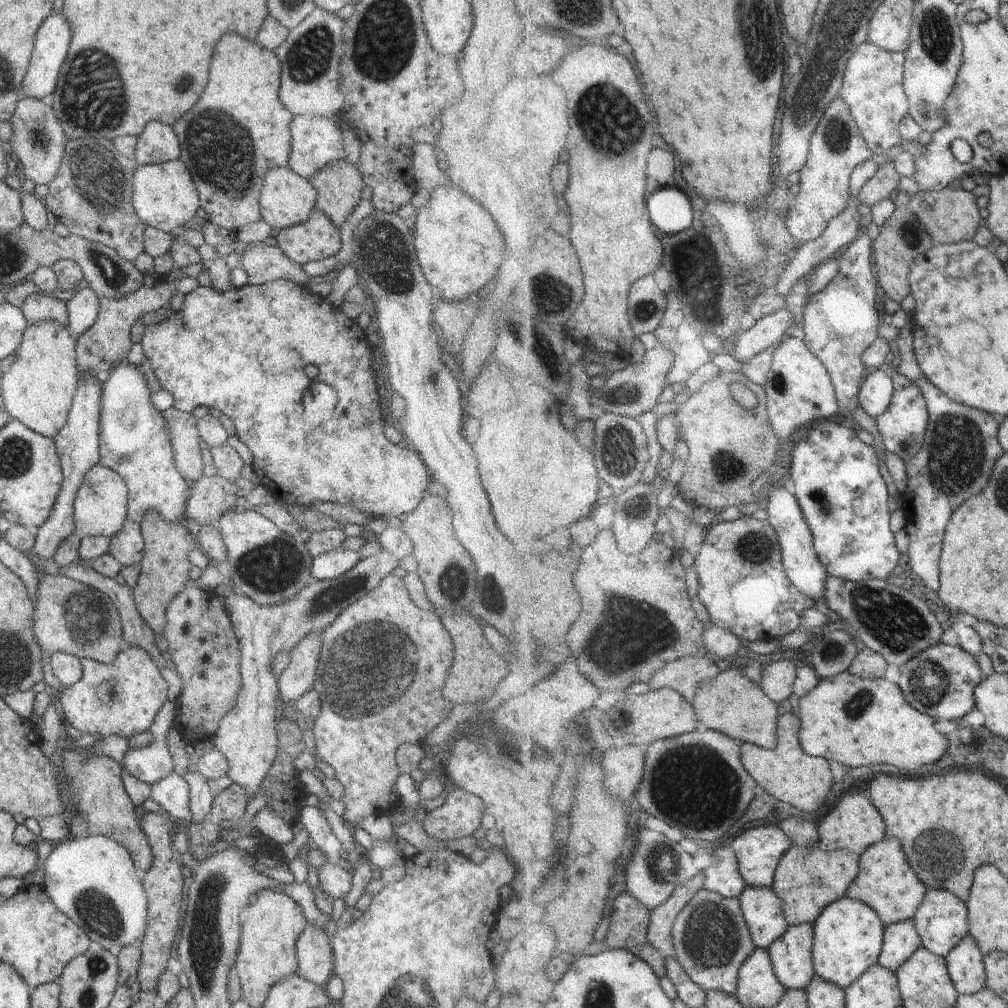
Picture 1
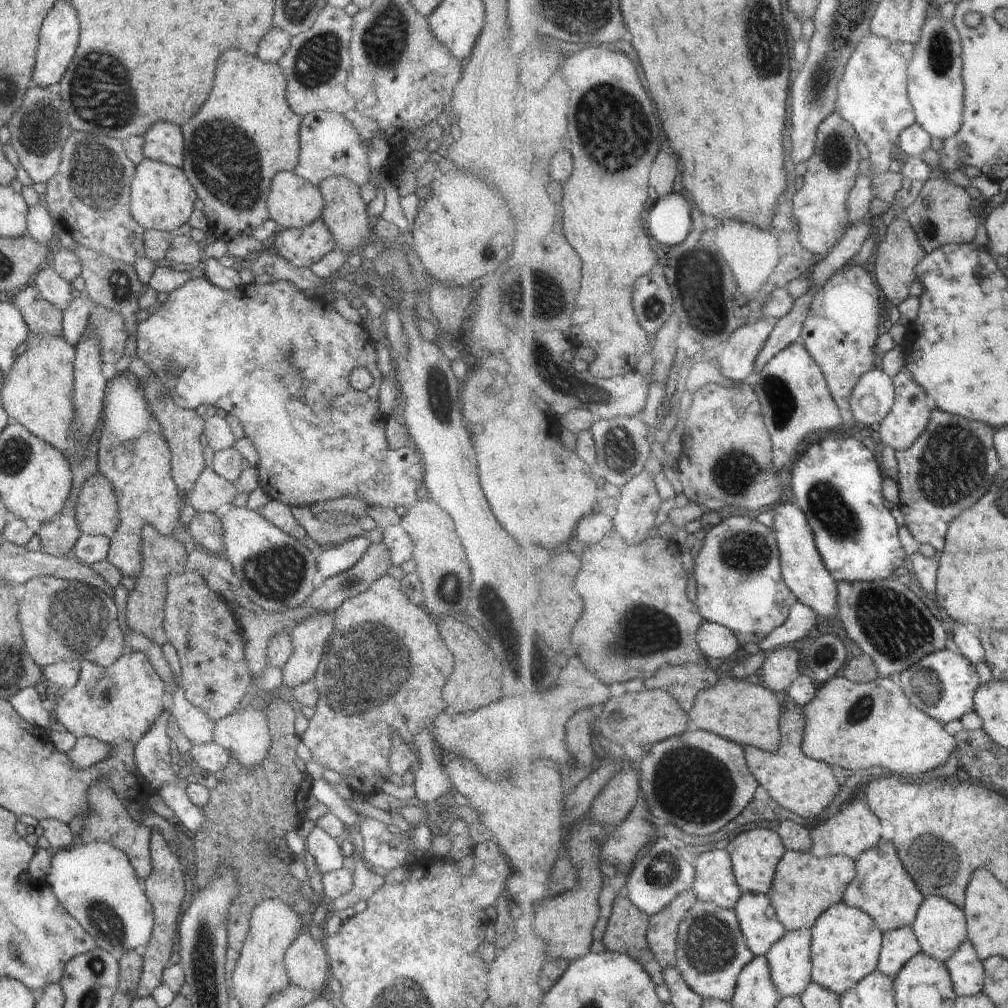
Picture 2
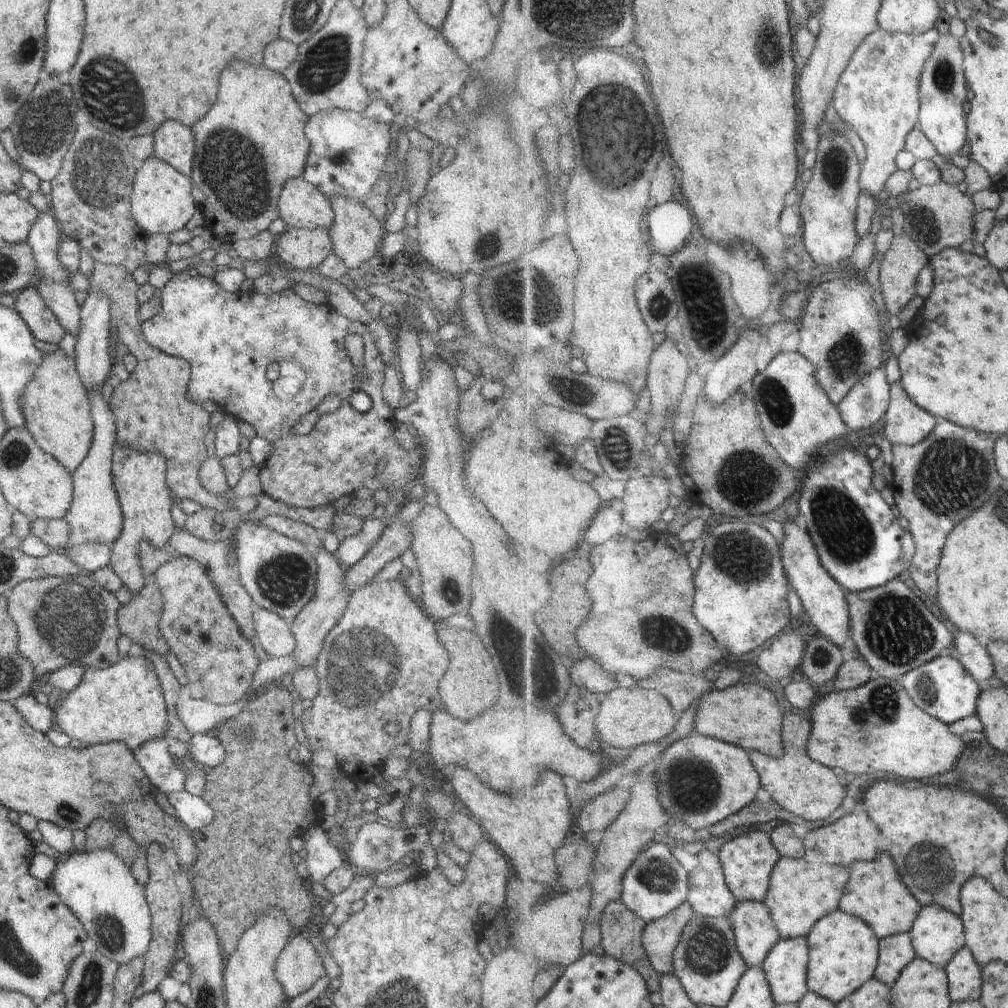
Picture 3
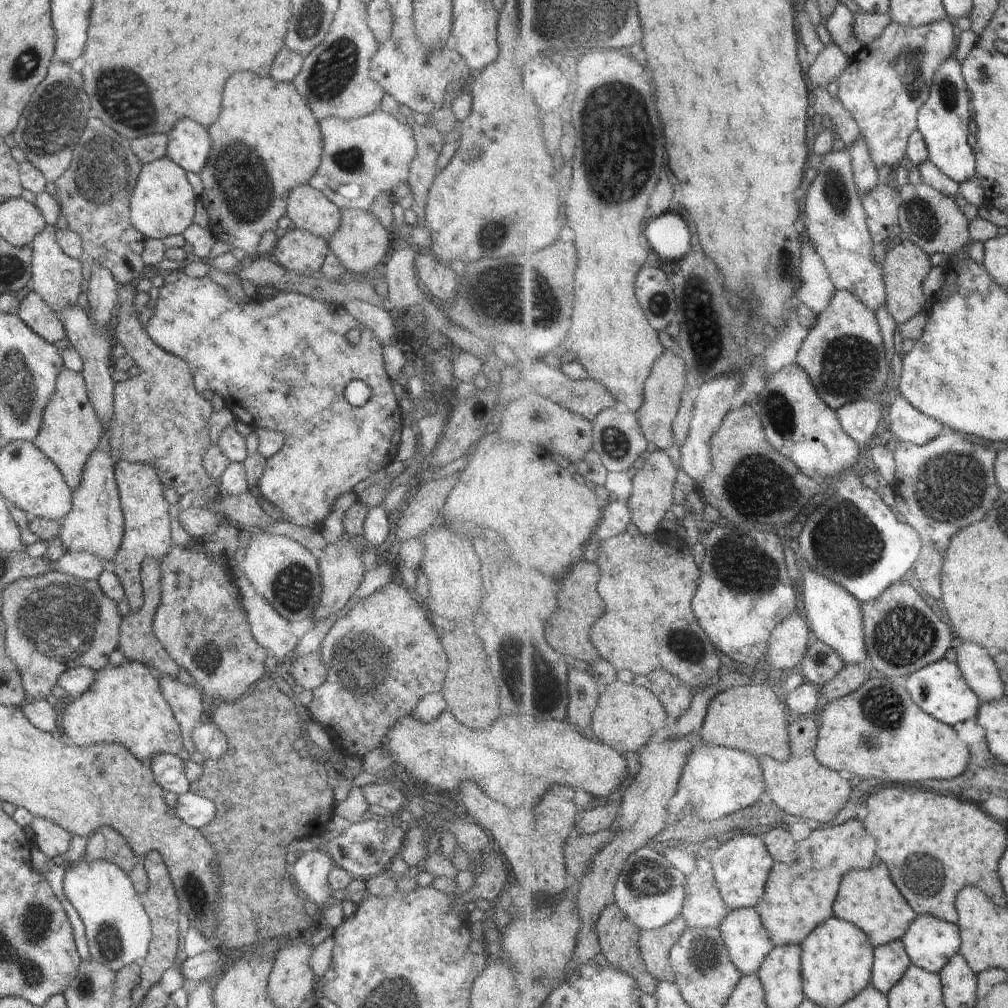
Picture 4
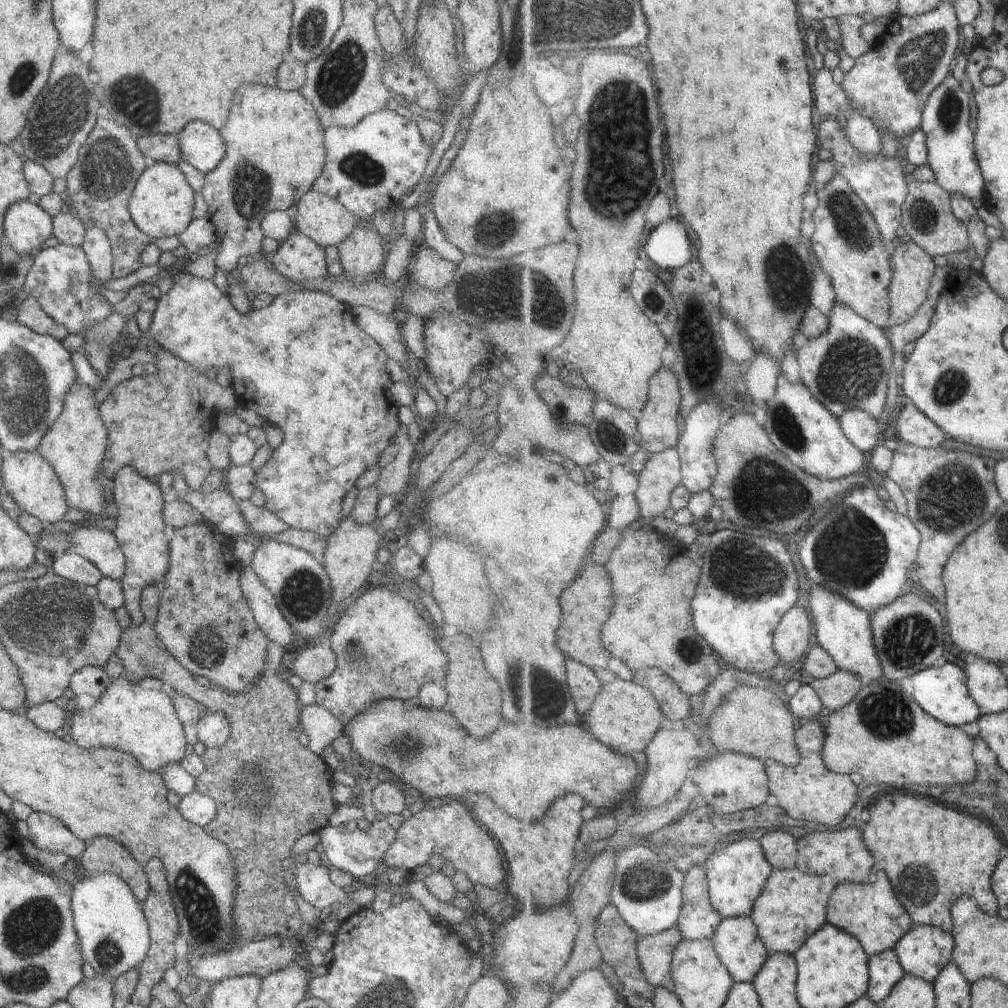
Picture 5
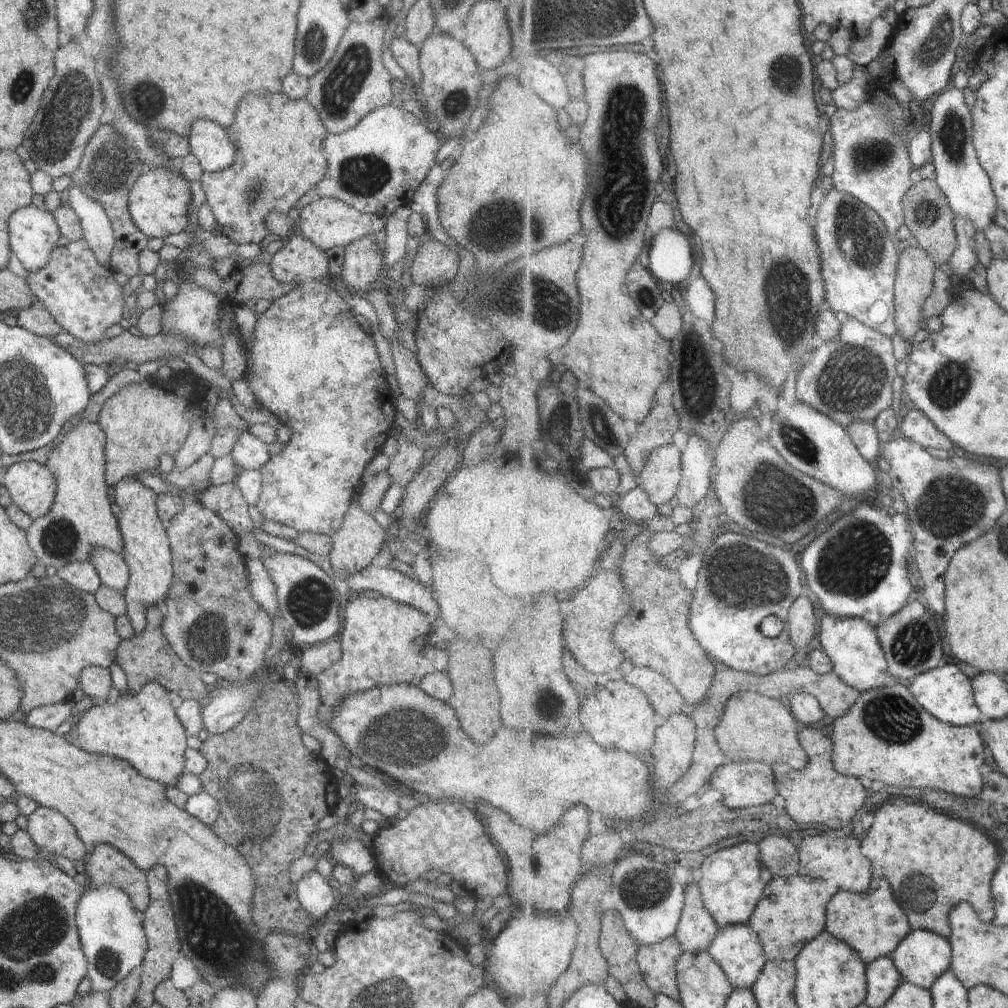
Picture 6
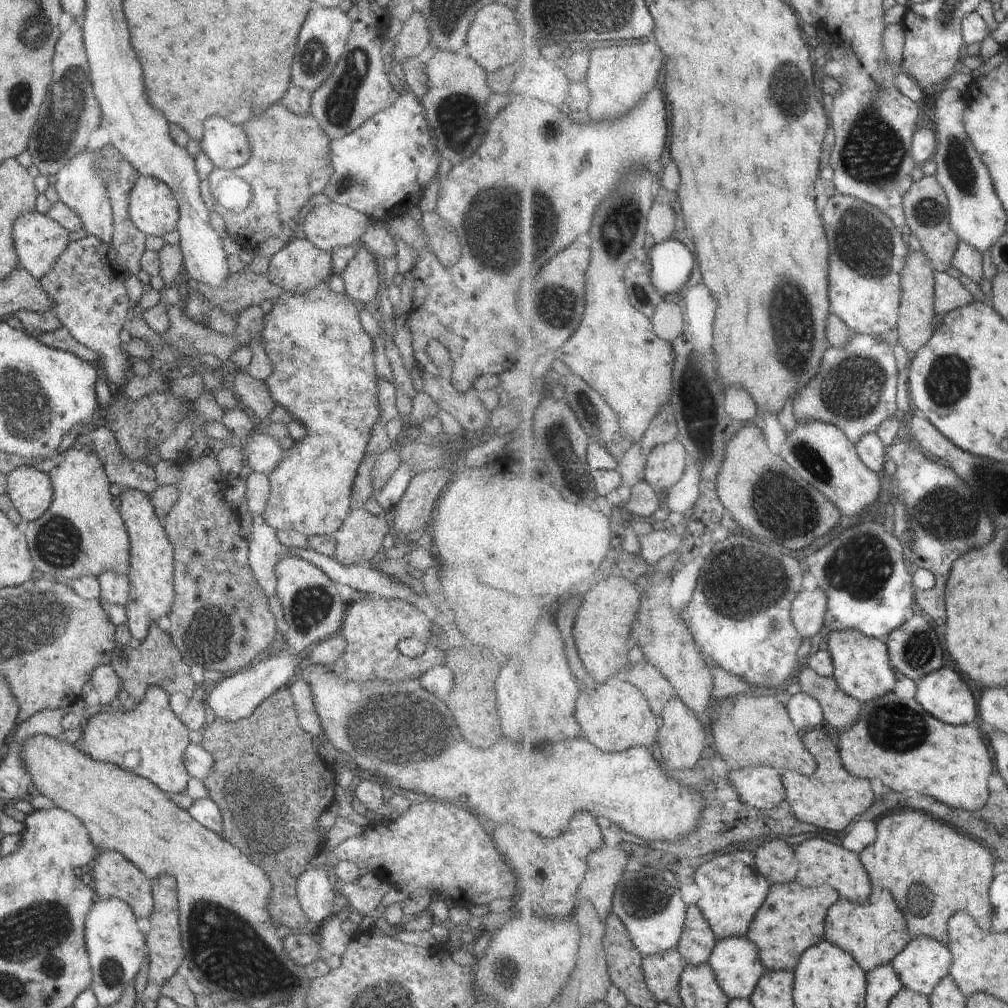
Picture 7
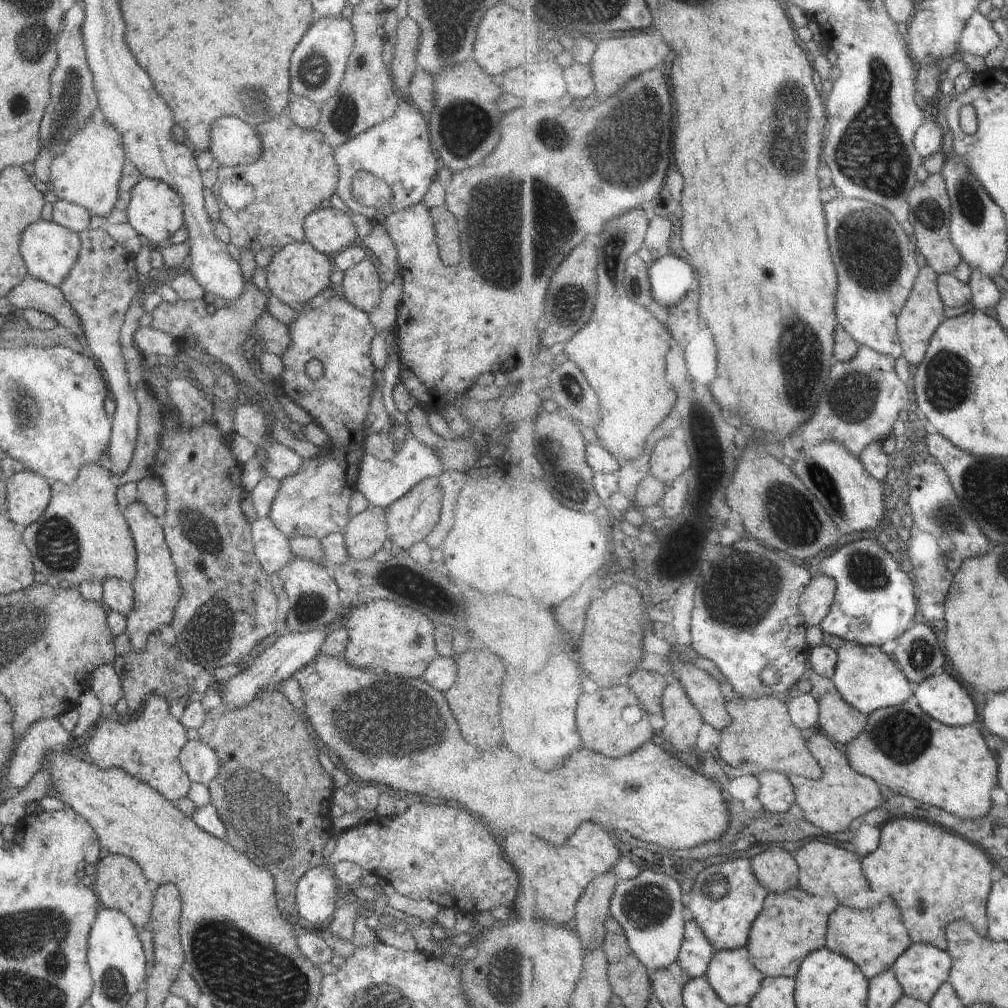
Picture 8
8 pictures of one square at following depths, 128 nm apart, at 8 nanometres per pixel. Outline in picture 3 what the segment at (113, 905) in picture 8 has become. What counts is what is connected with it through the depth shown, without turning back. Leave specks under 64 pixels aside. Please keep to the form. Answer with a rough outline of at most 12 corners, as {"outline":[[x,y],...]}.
{"outline":[[95,819],[85,828],[86,851],[110,850],[142,885],[147,850],[126,826]]}

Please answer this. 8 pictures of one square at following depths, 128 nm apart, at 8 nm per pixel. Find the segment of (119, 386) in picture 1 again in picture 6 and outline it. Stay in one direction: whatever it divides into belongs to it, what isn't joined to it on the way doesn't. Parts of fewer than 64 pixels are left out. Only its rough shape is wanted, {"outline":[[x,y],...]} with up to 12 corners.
{"outline":[[134,477],[115,486],[122,594],[137,634],[174,580],[157,494]]}

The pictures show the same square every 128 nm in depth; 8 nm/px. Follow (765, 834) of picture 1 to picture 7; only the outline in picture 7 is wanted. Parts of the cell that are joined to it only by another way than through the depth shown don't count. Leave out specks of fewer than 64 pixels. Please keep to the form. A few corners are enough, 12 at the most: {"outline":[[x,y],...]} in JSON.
{"outline":[[757,855],[696,872],[699,906],[721,940],[747,936],[772,888]]}

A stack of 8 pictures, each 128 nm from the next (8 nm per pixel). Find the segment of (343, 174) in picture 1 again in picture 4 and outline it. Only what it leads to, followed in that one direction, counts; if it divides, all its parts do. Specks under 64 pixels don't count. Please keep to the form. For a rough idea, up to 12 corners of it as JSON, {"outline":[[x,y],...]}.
{"outline":[[340,210],[329,250],[346,273],[371,273],[392,231],[371,212]]}

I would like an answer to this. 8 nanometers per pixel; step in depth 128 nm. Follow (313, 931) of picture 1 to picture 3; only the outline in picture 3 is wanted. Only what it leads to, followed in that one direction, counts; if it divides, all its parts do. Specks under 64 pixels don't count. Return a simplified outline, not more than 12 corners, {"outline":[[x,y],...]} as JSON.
{"outline":[[292,934],[276,959],[276,980],[288,999],[324,975],[308,937]]}

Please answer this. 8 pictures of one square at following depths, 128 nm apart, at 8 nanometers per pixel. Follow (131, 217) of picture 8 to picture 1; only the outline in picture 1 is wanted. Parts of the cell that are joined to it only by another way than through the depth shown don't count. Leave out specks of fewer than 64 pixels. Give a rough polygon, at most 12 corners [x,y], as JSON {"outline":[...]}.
{"outline":[[180,160],[137,165],[132,206],[175,234],[200,200]]}

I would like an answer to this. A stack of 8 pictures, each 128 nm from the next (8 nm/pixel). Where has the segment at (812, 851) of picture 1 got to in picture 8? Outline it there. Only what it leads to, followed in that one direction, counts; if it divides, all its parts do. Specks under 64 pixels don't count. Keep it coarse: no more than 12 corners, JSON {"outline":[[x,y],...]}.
{"outline":[[770,894],[749,950],[766,977],[797,978],[826,948],[836,896]]}

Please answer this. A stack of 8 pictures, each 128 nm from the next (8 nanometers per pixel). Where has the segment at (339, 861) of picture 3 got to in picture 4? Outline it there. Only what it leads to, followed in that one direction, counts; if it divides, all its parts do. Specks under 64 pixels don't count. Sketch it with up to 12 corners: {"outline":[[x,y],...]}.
{"outline":[[318,849],[289,867],[303,897],[320,911],[333,898],[334,860]]}

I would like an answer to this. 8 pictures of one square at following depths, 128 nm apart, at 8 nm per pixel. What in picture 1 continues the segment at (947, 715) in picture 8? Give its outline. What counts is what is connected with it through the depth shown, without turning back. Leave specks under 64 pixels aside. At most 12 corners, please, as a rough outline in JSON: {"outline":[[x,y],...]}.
{"outline":[[959,645],[930,646],[901,668],[912,706],[958,722],[986,677]]}

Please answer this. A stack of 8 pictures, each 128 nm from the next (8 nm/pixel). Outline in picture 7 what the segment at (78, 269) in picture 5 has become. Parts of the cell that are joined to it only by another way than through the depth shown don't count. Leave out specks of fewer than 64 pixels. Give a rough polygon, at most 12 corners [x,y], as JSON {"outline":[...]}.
{"outline":[[79,235],[38,279],[116,394],[131,309],[117,252]]}

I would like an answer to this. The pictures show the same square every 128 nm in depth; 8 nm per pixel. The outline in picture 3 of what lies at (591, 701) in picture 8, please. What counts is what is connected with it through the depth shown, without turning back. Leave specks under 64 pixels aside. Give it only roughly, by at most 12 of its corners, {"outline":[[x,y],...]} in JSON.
{"outline":[[618,688],[596,715],[616,748],[672,734],[680,720],[656,690]]}

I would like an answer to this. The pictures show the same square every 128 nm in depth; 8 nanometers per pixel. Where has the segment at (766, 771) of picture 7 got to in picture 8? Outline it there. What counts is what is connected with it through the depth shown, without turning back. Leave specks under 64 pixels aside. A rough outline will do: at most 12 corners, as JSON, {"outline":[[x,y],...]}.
{"outline":[[780,772],[760,776],[760,800],[770,812],[790,812],[796,790]]}

